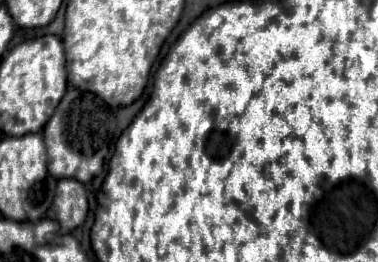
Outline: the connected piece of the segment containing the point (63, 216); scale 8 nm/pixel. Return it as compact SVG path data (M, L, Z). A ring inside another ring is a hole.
M74 178L58 180L54 206L56 220L60 222L60 232L70 234L74 228L84 224L88 214L88 200L84 186Z

